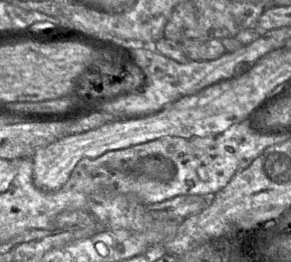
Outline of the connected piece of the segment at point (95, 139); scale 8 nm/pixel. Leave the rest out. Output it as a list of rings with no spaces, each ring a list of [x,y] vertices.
[[[162,111],[150,115],[114,120],[105,123],[95,129],[80,134],[73,134],[53,142],[34,152],[33,182],[43,191],[56,191],[60,189],[69,179],[73,169],[82,158],[97,158],[105,153],[124,151],[130,147],[153,141],[158,135],[166,133],[177,134],[179,121],[166,120],[159,123]]]

